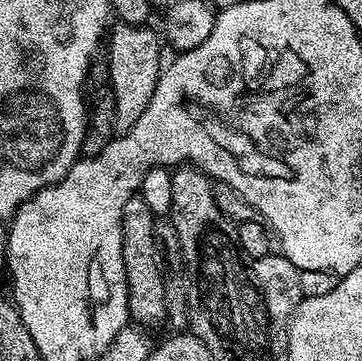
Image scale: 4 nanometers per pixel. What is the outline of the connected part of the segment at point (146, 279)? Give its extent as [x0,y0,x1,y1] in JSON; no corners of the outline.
[121,194,167,324]

